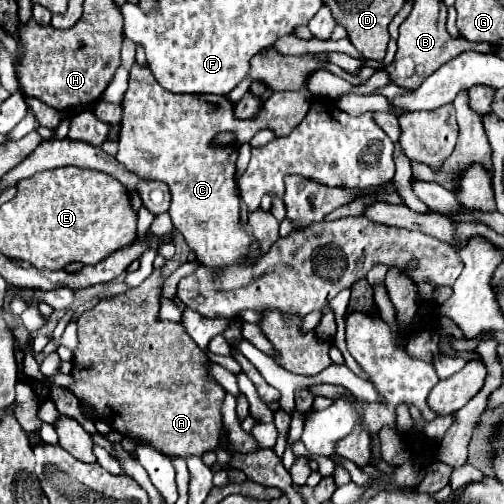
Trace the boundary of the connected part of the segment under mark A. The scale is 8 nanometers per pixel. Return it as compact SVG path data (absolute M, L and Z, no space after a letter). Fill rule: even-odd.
M154 269L154 273L136 289L128 289L126 293L122 295L116 295L112 299L104 299L100 301L94 309L86 311L80 315L78 319L78 347L74 349L74 359L72 359L72 377L74 377L74 383L70 387L66 387L68 391L72 391L78 401L82 401L98 421L104 421L108 423L114 431L126 435L128 439L134 439L136 443L142 443L142 445L148 445L152 449L156 449L158 453L166 455L166 457L202 457L202 453L206 451L217 451L217 458L222 466L228 464L230 460L230 454L220 448L218 443L220 441L220 431L222 431L222 413L220 413L220 407L222 407L222 401L224 401L224 395L226 391L216 383L216 381L210 381L208 377L208 365L210 365L210 359L206 357L204 351L198 349L198 345L194 345L194 341L190 341L190 335L186 333L186 329L180 325L180 323L172 323L172 321L164 321L160 319L160 295L162 295L162 285L164 285L164 277L160 273L160 269Z

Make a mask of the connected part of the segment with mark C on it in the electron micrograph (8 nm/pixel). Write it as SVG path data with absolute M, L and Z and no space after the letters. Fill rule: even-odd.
M134 65L130 71L130 87L122 101L122 131L120 131L120 149L116 153L116 159L128 167L130 171L138 173L144 179L156 179L164 181L170 187L172 193L172 205L170 205L170 217L174 227L184 235L190 249L194 249L198 261L202 265L208 265L210 271L220 273L230 265L242 265L250 259L250 243L252 237L240 223L240 199L238 199L238 187L236 187L236 157L238 157L238 145L248 143L260 129L270 129L276 133L276 137L286 137L292 133L292 129L306 117L312 103L312 95L308 89L302 89L298 93L272 93L270 99L264 103L264 109L260 115L250 121L238 121L234 117L234 105L228 101L226 95L174 95L166 93L158 81L154 81L154 75L148 67ZM232 131L238 137L238 145L228 147L214 147L212 139L222 133Z

